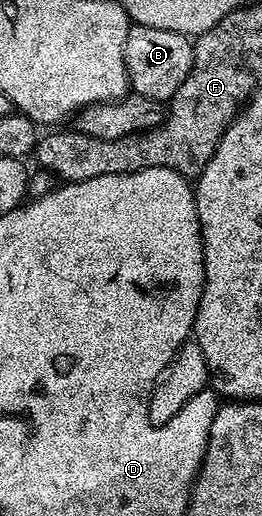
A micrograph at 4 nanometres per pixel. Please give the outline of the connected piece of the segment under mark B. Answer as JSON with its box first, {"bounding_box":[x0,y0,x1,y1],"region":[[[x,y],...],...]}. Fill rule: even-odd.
{"bounding_box":[125,24,193,102],"region":[[[133,24],[127,34],[125,65],[129,75],[129,87],[136,95],[152,100],[168,102],[175,90],[183,86],[193,61],[193,40],[171,30],[155,30],[151,26]]]}

